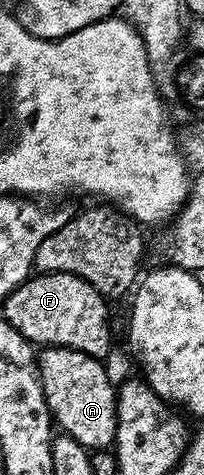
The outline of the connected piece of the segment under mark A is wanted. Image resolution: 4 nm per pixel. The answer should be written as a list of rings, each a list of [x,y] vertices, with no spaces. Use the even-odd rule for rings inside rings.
[[[47,346],[40,351],[37,358],[37,369],[52,421],[56,425],[58,422],[61,425],[60,429],[71,435],[86,450],[90,452],[108,451],[117,440],[117,390],[111,380],[107,378],[104,361],[71,348]]]

